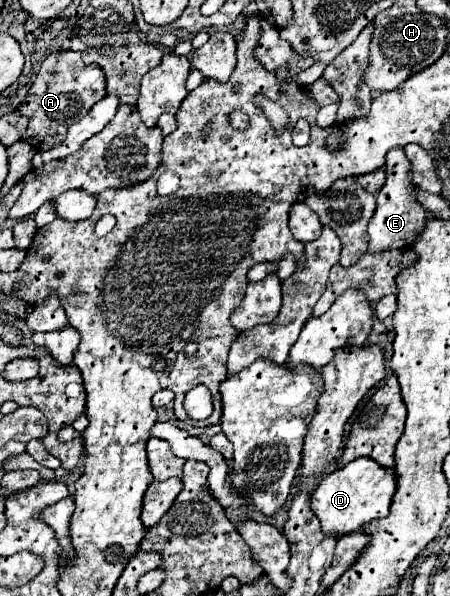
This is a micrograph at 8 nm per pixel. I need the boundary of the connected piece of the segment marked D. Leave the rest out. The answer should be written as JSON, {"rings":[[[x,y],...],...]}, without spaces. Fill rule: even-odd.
{"rings":[[[356,458],[334,472],[330,472],[312,494],[312,510],[322,524],[322,532],[344,536],[348,532],[358,530],[362,524],[388,516],[390,502],[396,494],[396,472],[392,468],[384,468],[376,464],[372,458]]]}

